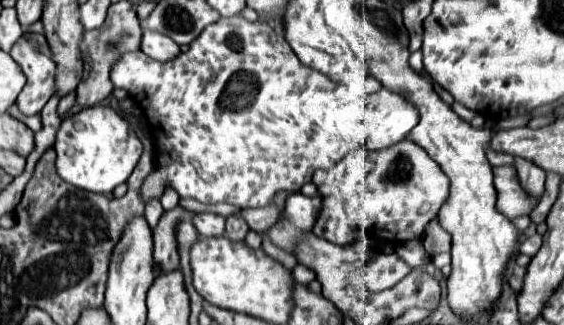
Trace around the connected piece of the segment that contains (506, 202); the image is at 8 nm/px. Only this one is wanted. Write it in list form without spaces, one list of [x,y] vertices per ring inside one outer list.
[[[496,166],[494,168],[494,186],[498,190],[496,208],[510,220],[530,214],[540,198],[530,196],[518,180],[514,166]]]

